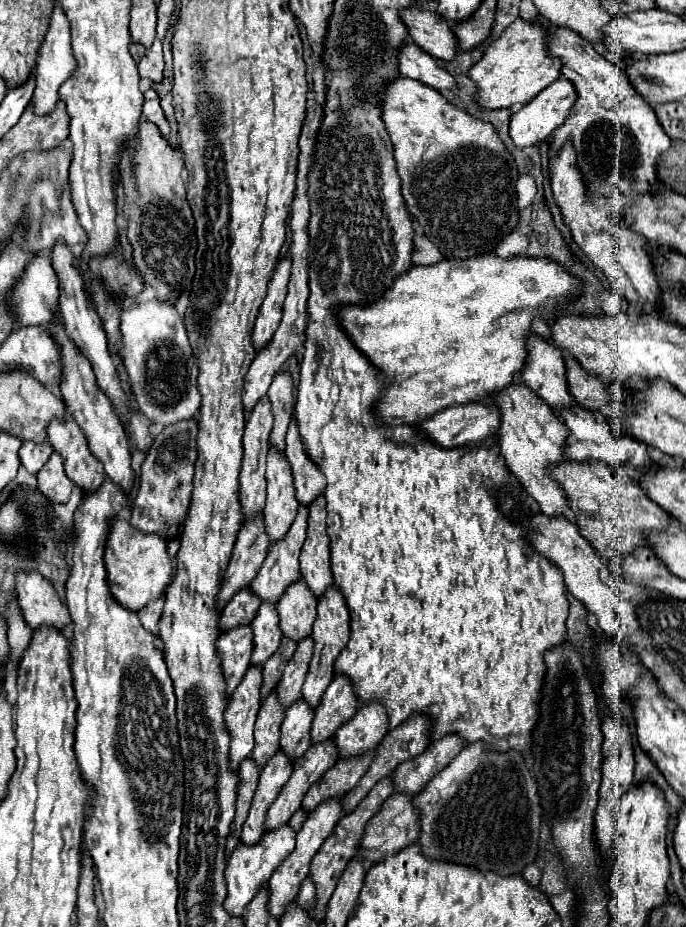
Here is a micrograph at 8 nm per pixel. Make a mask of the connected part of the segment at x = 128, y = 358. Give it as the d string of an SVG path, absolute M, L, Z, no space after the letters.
M150 300L132 304L120 314L120 348L118 356L128 374L136 408L156 424L174 424L192 418L200 408L198 392L198 358L192 354L182 318L168 302Z

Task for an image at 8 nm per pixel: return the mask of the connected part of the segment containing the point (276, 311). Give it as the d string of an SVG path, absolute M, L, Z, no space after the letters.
M286 256L278 262L274 276L268 284L268 296L262 302L260 314L256 318L254 324L254 332L252 332L252 344L256 348L256 352L260 352L274 336L274 332L280 326L282 320L282 304L286 298L286 280L290 280L290 260L286 260Z

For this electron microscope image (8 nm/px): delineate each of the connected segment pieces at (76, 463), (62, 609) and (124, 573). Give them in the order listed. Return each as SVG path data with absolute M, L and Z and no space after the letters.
M72 418L56 420L48 428L48 440L52 448L62 456L66 476L86 494L100 488L106 474L94 456L90 456L90 450L86 448L86 440L82 436L82 430L74 424Z
M18 570L14 584L18 606L32 630L50 626L64 632L70 624L70 614L48 578L44 578L38 570Z
M120 516L110 520L104 564L106 564L106 580L110 586L110 594L120 606L132 612L138 612L148 602L162 598L172 580L172 566L170 566L170 556L166 554L166 540L162 540L156 534L144 534L132 528Z

